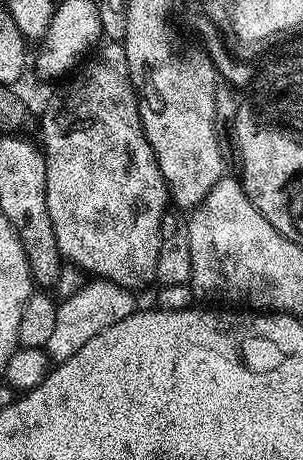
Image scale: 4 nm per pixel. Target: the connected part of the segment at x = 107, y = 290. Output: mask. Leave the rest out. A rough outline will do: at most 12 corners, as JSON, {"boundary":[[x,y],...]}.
{"boundary":[[97,278],[57,305],[50,359],[71,358],[139,306]]}

